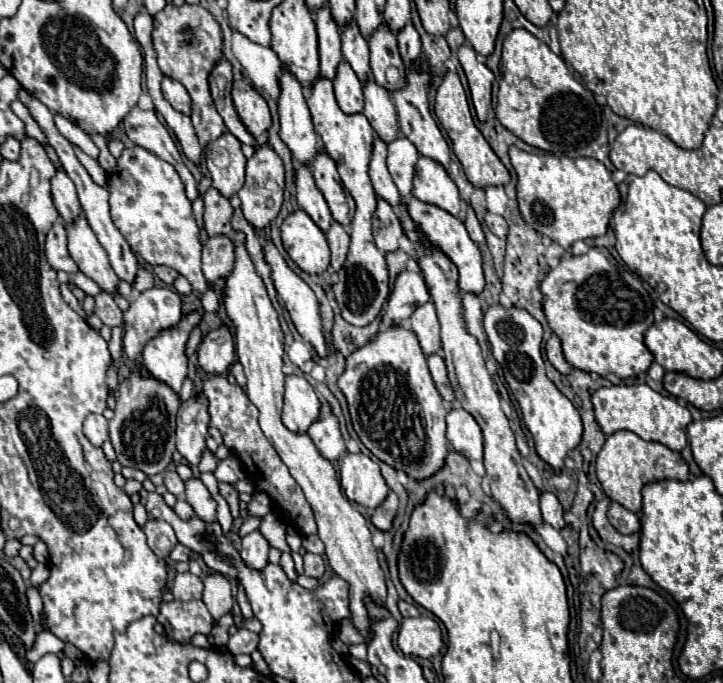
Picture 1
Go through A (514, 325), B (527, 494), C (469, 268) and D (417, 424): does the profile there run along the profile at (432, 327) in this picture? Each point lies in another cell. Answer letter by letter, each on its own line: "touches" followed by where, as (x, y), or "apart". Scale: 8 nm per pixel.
A: apart
B: touches (439, 325)
C: apart
D: touches (417, 341)

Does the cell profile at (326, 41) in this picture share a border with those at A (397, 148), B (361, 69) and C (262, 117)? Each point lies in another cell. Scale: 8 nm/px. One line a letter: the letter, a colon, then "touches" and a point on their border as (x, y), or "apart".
A: apart
B: touches (340, 45)
C: apart

